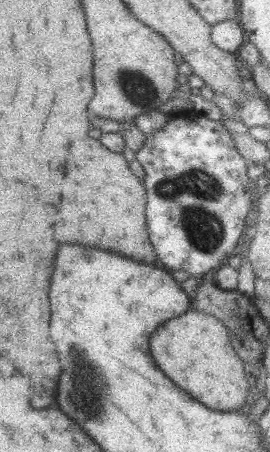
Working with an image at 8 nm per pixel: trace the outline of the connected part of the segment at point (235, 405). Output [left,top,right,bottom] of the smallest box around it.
[151,309,254,411]

